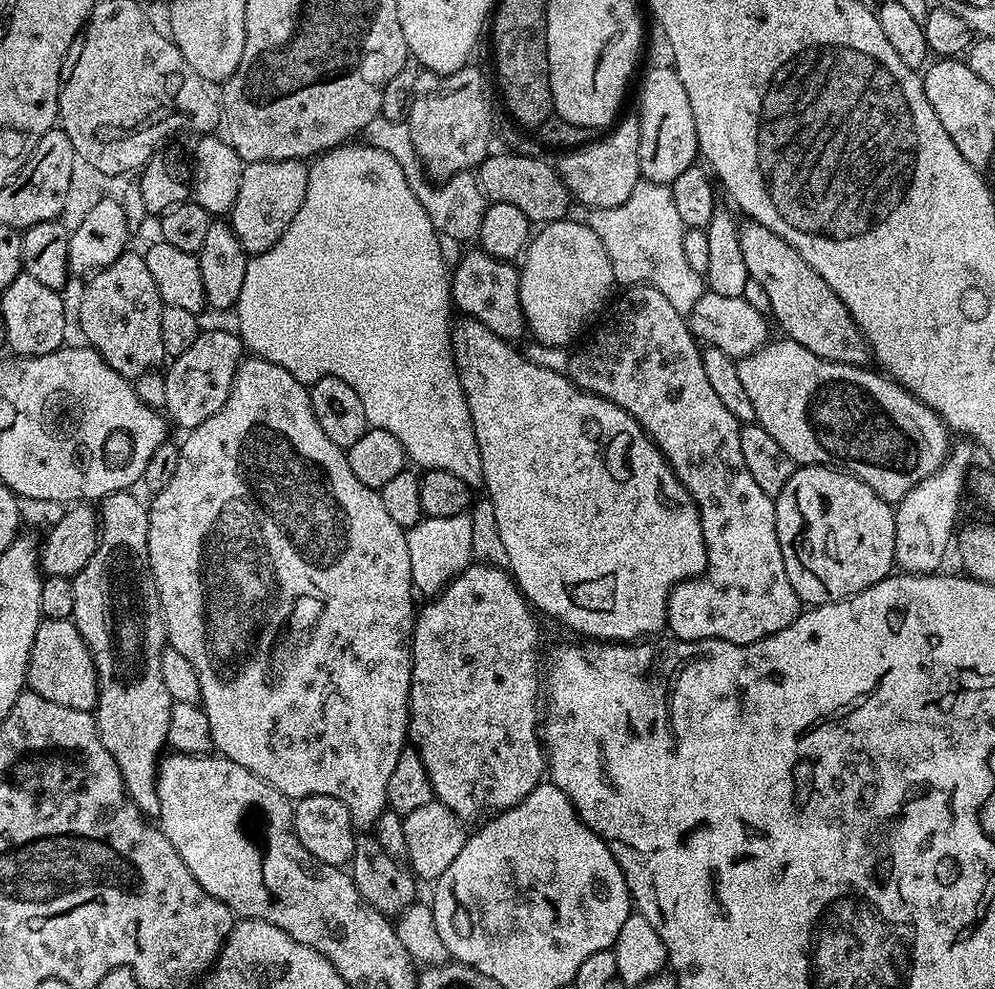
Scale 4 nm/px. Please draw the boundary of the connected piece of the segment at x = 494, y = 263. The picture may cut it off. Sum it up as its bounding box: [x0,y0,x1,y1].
[450,246,526,342]

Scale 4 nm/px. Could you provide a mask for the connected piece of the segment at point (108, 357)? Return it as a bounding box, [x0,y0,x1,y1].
[78,250,165,380]

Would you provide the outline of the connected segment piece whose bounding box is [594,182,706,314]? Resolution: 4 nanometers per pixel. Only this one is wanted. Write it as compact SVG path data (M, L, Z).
M637 184L634 194L622 206L595 209L594 227L602 246L606 246L616 284L645 284L670 298L670 306L681 314L692 311L694 302L706 291L705 277L694 274L682 250L685 226L678 218L671 187L667 184Z

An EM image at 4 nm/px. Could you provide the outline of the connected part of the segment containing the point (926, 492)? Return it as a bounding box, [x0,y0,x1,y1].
[894,438,976,575]

